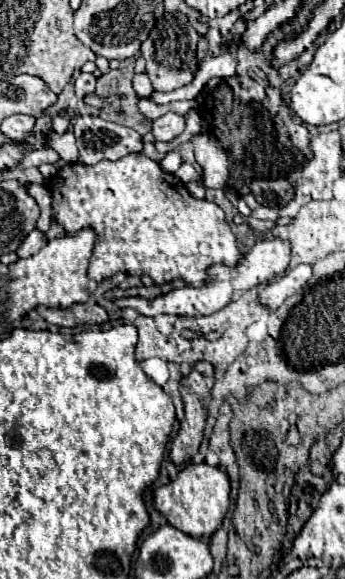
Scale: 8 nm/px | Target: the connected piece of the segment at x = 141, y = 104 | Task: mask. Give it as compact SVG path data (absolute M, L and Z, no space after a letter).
M140 99L140 101L138 101L138 109L140 109L142 115L146 115L146 117L150 117L150 119L158 119L158 117L162 117L168 109L170 109L170 111L176 111L176 101L170 103L170 105L156 105L156 103L152 103L150 99Z

